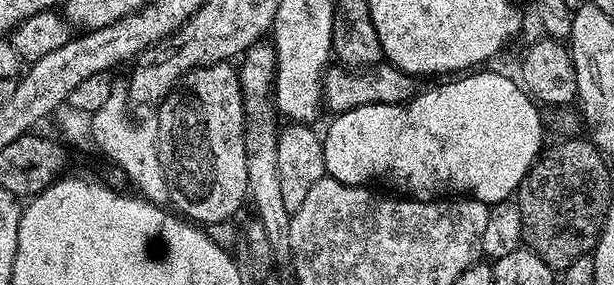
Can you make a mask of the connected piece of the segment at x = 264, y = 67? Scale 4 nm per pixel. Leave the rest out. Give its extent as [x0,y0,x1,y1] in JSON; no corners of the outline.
[238,42,292,265]

